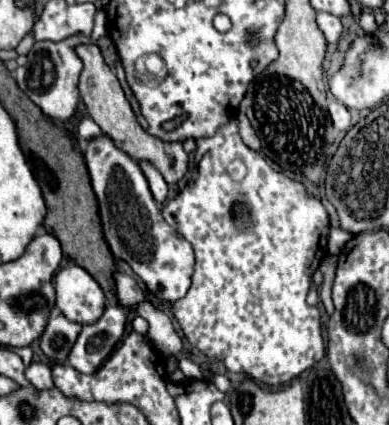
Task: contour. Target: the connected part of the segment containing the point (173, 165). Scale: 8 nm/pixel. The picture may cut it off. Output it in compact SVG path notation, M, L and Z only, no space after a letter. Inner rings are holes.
M89 42L89 44L79 44L75 46L77 56L83 62L83 72L81 72L81 80L79 80L79 90L81 90L81 98L87 106L87 112L91 114L91 118L99 124L99 128L103 130L105 136L109 136L113 140L115 146L119 146L121 140L121 150L127 152L131 158L135 160L149 160L167 180L167 184L175 184L179 182L185 172L187 172L187 152L183 150L181 142L165 142L159 140L155 136L151 136L149 132L145 132L139 122L135 120L135 114L119 86L119 80L115 76L115 72L105 64L99 46Z

